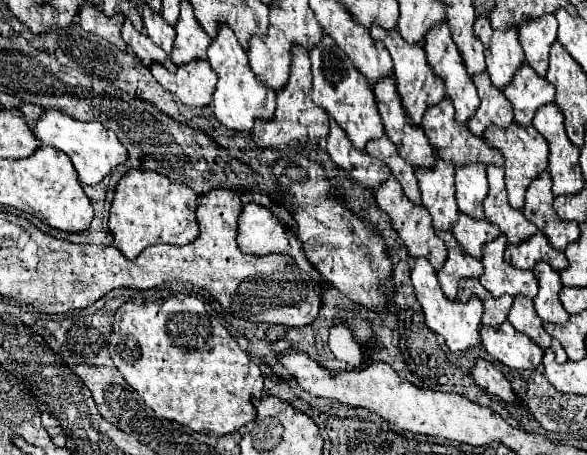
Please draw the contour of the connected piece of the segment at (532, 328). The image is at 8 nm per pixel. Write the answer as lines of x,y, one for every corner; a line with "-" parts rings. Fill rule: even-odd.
516,296
514,298
514,304
510,308
510,314
508,314
508,322
522,334
526,334
528,338
532,338
540,348
554,348
556,352
556,362
558,364
564,364
568,360
568,356
564,354
564,348
554,340
550,338
550,334
546,334
544,326
542,326
542,320
538,318
536,310
534,310
534,304
530,298
526,296

